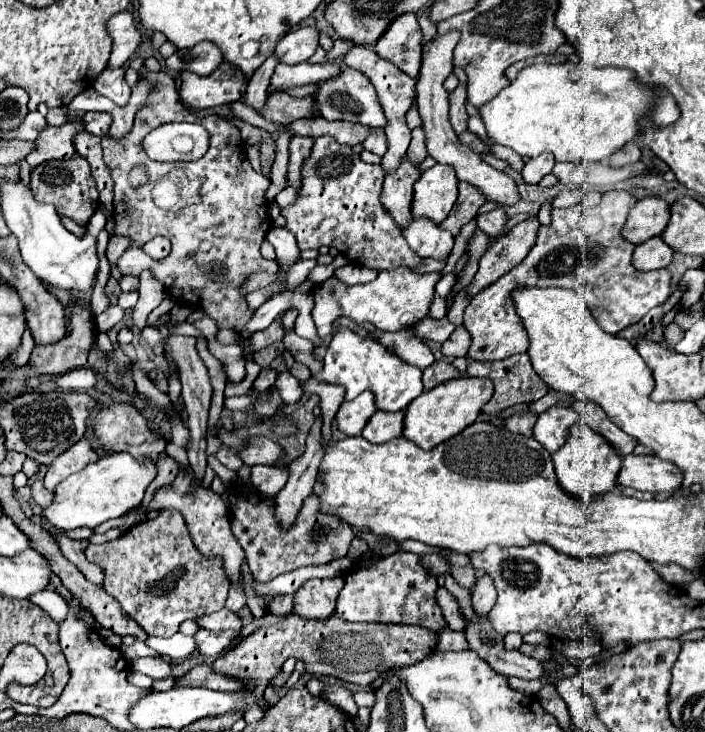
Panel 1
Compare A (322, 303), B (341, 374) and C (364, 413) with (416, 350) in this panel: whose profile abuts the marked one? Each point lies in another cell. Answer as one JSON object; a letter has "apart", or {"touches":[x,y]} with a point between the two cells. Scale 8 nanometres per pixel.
{"A":{"touches":[393,331]},"B":{"touches":[406,361]},"C":"apart"}

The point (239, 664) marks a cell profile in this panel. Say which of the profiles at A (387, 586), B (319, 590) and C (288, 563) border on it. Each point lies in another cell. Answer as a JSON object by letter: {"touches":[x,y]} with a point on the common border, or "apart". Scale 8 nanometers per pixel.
{"A":{"touches":[385,623]},"B":{"touches":[312,618]},"C":"apart"}

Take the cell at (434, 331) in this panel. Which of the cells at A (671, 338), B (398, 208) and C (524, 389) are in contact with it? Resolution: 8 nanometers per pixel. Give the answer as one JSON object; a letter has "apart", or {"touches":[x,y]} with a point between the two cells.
{"A":"apart","B":"apart","C":"apart"}

